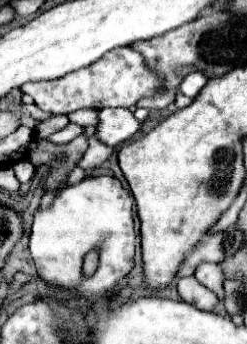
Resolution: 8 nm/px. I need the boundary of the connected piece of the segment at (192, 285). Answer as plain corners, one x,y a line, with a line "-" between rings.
183,277
177,281
177,291
179,297
189,303
195,305
201,311
215,311
219,299
217,295
213,295
213,291
209,291
207,287
203,287
195,277

